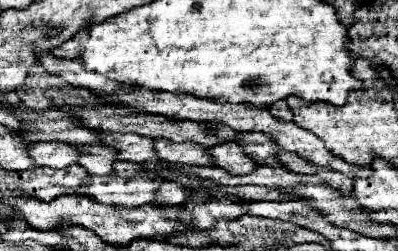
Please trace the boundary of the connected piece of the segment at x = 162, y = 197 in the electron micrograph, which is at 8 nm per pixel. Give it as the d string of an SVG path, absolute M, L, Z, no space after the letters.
M163 182L163 186L159 186L159 194L155 196L155 206L179 206L187 200L187 190L183 190L177 182Z

